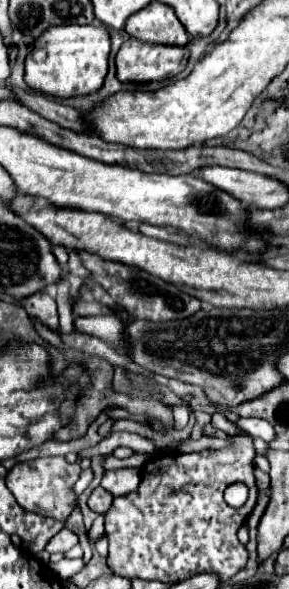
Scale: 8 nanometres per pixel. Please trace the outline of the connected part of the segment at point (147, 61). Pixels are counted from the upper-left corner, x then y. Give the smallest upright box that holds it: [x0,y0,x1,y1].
[117,39,189,83]

